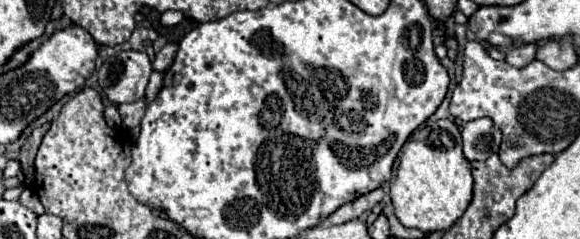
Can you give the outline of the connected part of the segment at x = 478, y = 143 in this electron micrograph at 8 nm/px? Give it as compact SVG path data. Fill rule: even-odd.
M487 117L465 123L461 135L463 135L463 153L469 161L485 161L487 157L491 157L491 153L499 153L501 131Z

